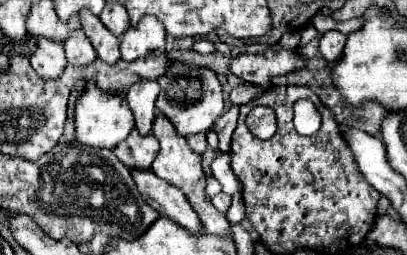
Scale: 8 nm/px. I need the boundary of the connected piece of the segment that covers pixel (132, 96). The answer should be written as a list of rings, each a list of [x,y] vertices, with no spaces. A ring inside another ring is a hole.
[[[152,80],[150,82],[136,82],[136,86],[132,86],[132,90],[126,92],[128,106],[130,106],[134,120],[136,120],[136,130],[142,136],[148,136],[152,130],[152,122],[156,118],[154,102],[156,102],[158,92],[160,92],[160,86],[158,86],[158,82],[152,82]]]

